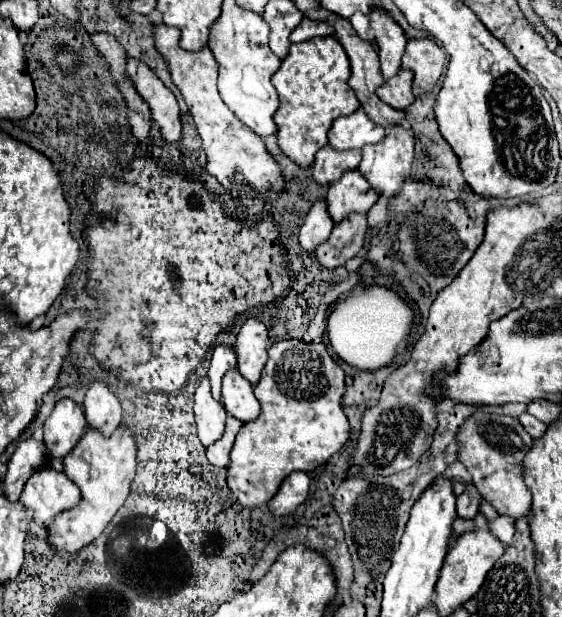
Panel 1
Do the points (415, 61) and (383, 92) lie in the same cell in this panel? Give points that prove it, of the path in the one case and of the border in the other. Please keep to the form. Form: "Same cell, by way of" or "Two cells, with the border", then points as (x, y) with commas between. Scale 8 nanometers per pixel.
Two cells, with the border (401, 68), (412, 71), (412, 91), (417, 98)

